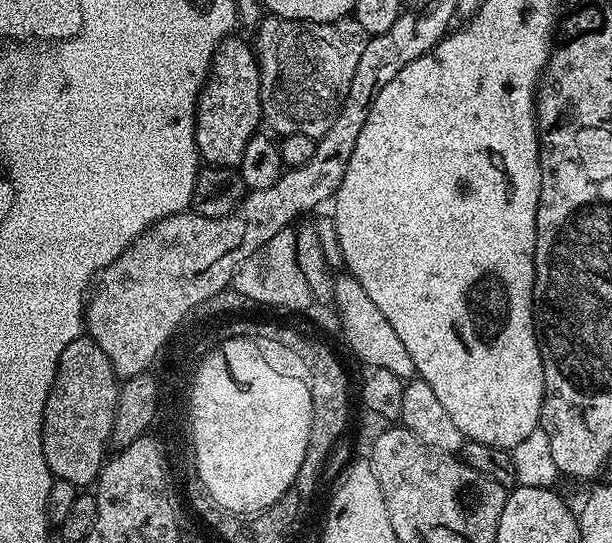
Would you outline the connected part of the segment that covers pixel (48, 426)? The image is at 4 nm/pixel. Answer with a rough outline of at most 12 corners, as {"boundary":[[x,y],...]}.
{"boundary":[[87,334],[62,350],[42,448],[84,490],[109,455],[121,381]]}

